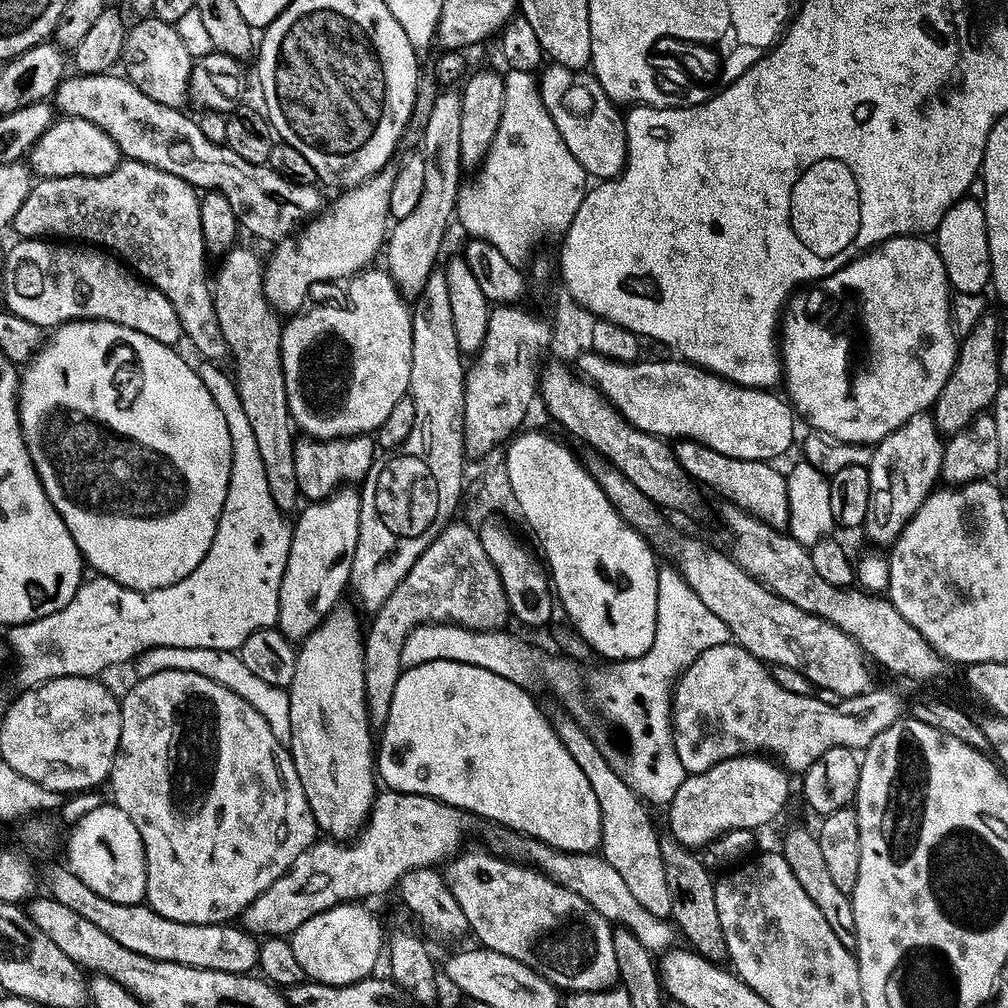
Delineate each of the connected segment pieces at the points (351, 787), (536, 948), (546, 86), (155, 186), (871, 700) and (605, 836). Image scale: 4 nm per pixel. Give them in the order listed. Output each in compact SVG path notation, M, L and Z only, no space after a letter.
M337 606L299 645L286 691L290 698L290 751L317 829L328 838L352 838L364 826L378 795L374 729L368 723L362 624L348 608Z
M484 848L461 851L447 861L443 873L449 890L466 916L471 935L476 935L483 947L528 964L560 990L569 993L593 992L613 987L620 975L618 958L614 958L614 928L610 921L582 898L578 898L574 890L566 890L566 886L554 882L540 869L492 852Z
M549 63L547 67L538 76L540 97L550 118L554 118L554 126L558 126L558 134L562 134L562 142L566 142L566 150L578 158L589 177L597 181L613 180L628 161L628 143L621 109L608 99L606 90L602 90L591 71L563 68L554 63Z
M124 158L105 176L45 176L37 179L22 206L18 206L18 214L12 219L10 228L20 238L63 238L68 242L87 242L115 254L135 275L170 300L183 335L192 339L193 346L202 354L200 356L205 361L220 362L228 356L228 347L226 338L222 338L218 318L214 314L209 315L204 336L199 332L200 323L204 320L204 308L206 312L205 293L210 288L208 266L204 262L206 249L199 204L197 189L186 184L182 178L140 161Z
M729 642L722 646L710 646L710 650L698 654L698 658L694 663L677 676L672 690L672 737L674 738L674 746L678 750L678 758L682 762L685 773L691 774L693 772L701 772L702 770L710 770L710 766L714 766L731 756L767 754L769 757L779 761L789 773L795 774L796 772L796 774L802 774L822 754L826 754L826 750L834 750L835 748L863 750L868 748L870 742L874 742L874 738L878 738L878 734L882 734L882 730L889 728L896 720L901 719L906 712L906 704L904 708L904 700L898 693L890 688L879 688L879 686L862 693L861 696L845 696L832 702L836 704L827 704L826 701L819 700L819 698L824 699L816 694L803 696L802 694L794 694L790 690L782 690L782 686L778 686L778 682L774 682L769 665L759 660L754 654L750 654L738 643Z
M560 714L560 717L555 717L554 727L557 734L560 736L560 740L566 746L566 750L570 750L570 754L574 758L574 762L578 762L578 766L582 766L582 774L586 774L586 778L590 782L590 786L594 790L594 798L598 798L598 806L600 807L600 847L599 851L602 853L604 860L610 862L610 866L614 866L614 870L618 870L618 874L622 874L622 879L626 881L627 888L630 889L630 894L634 894L634 898L638 898L638 902L641 906L646 906L646 910L650 910L650 914L655 916L662 916L665 918L671 917L672 907L670 906L670 886L666 886L666 870L664 869L664 863L662 862L662 852L660 850L660 836L656 828L652 825L652 820L648 817L649 809L646 807L645 801L641 797L636 795L634 790L630 790L630 786L626 786L626 782L620 773L616 771L615 767L610 763L610 760L607 760L606 757L600 753L599 748L596 746L595 742L583 732L581 725L577 721L573 720L571 716L567 714Z

